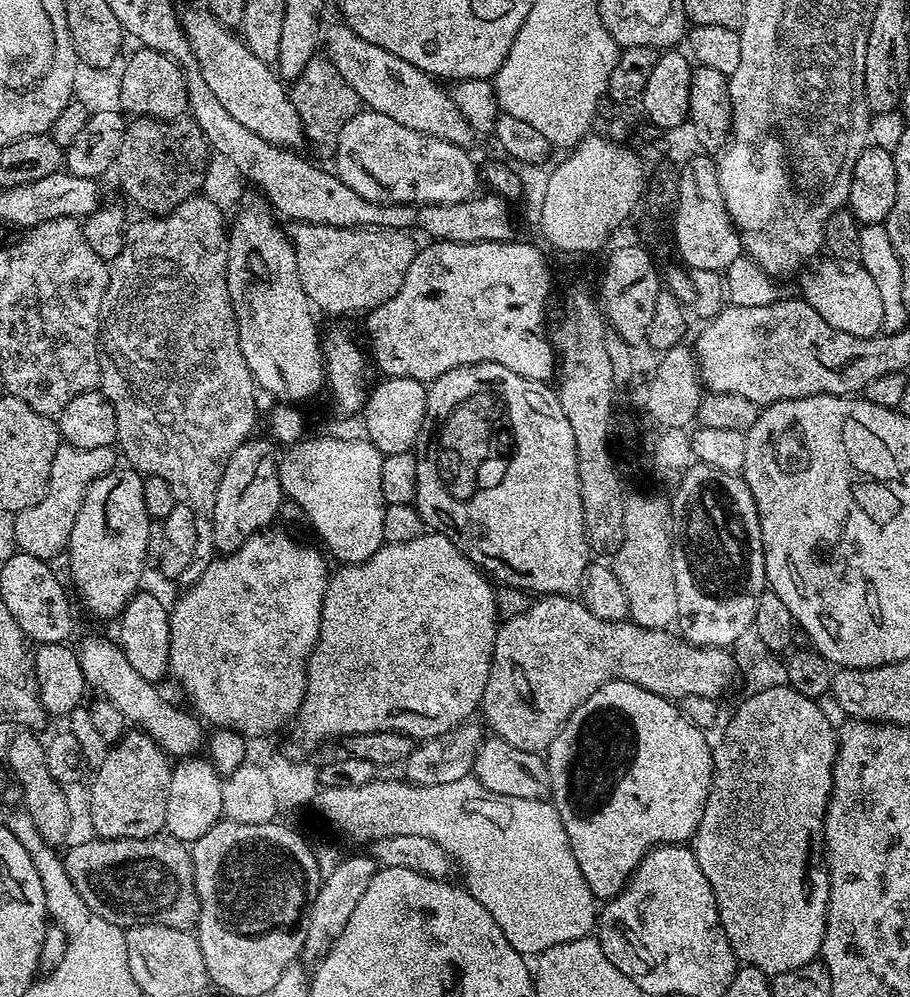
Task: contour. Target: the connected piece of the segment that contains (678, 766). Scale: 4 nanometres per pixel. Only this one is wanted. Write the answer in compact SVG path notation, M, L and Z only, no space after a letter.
M611 680L609 684L603 684L562 726L562 730L554 738L549 746L546 759L548 773L552 779L552 795L556 813L560 815L560 821L564 823L566 838L572 847L574 858L578 862L578 870L582 870L582 878L586 878L586 886L590 886L592 895L597 901L607 902L613 900L617 894L628 887L628 881L632 879L632 873L636 867L644 861L645 855L654 848L665 844L683 845L691 841L696 835L702 822L704 807L708 801L708 795L712 789L712 773L714 771L714 748L708 745L706 732L683 715L681 709L666 696L659 696L650 690L646 690L637 684L631 684L628 680Z

